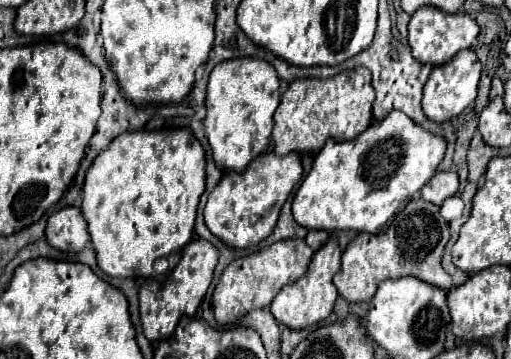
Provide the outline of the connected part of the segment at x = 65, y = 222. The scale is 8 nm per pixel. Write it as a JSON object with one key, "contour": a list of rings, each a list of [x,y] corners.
{"contour":[[[66,206],[50,214],[46,224],[46,240],[56,250],[80,252],[90,240],[86,230],[86,220],[82,218],[80,208]]]}

